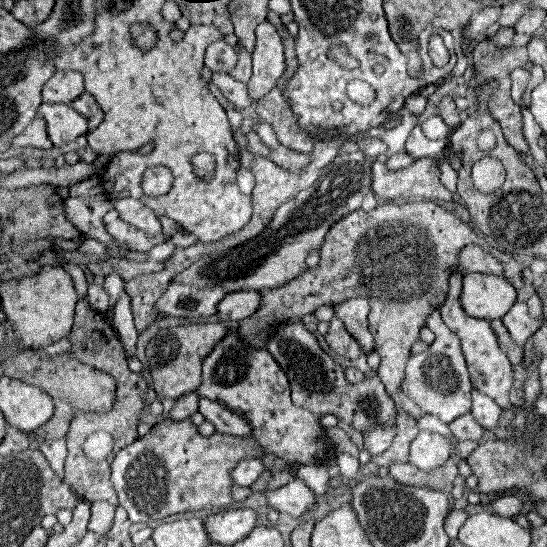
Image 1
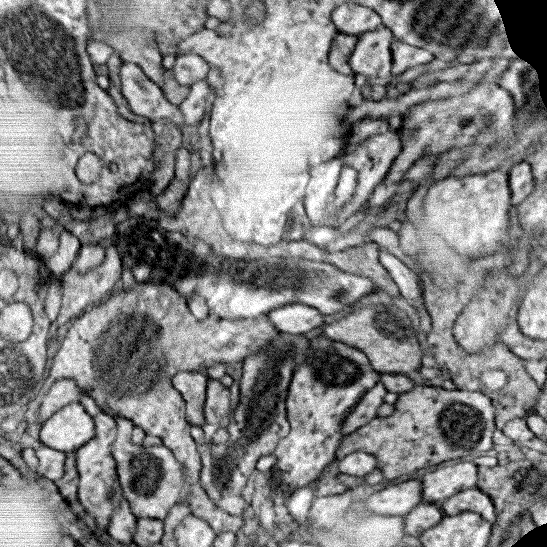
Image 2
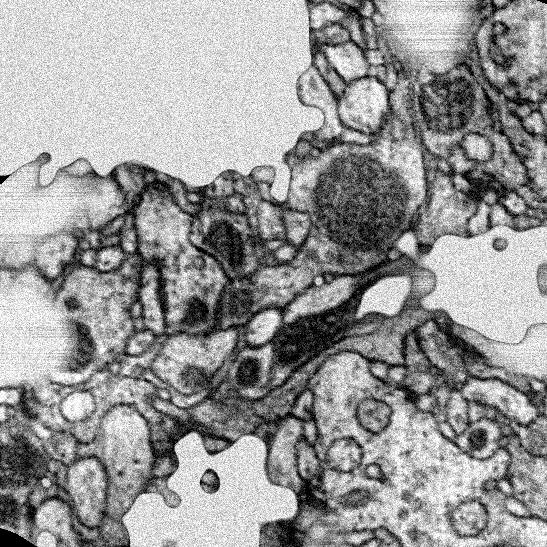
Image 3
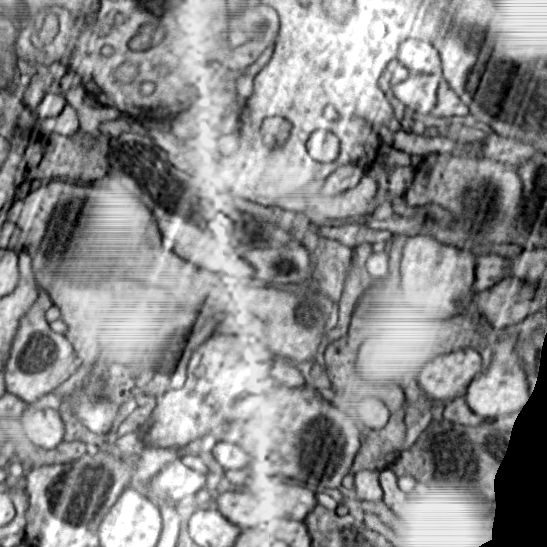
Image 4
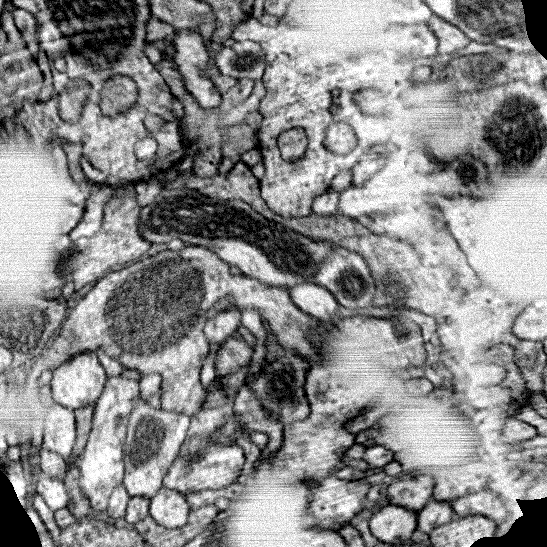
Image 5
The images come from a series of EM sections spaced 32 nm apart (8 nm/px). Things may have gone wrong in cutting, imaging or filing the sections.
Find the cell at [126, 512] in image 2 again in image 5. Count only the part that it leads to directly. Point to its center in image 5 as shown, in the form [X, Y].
[117, 506]

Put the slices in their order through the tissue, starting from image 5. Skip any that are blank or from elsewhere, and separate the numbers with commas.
5, 3, 4, 1, 2

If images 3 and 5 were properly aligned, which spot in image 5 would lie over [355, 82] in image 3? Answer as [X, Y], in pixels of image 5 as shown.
[69, 406]

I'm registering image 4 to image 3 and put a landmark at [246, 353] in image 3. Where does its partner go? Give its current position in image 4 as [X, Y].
[260, 274]

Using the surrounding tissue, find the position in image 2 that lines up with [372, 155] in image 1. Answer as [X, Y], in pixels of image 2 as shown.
[109, 235]

